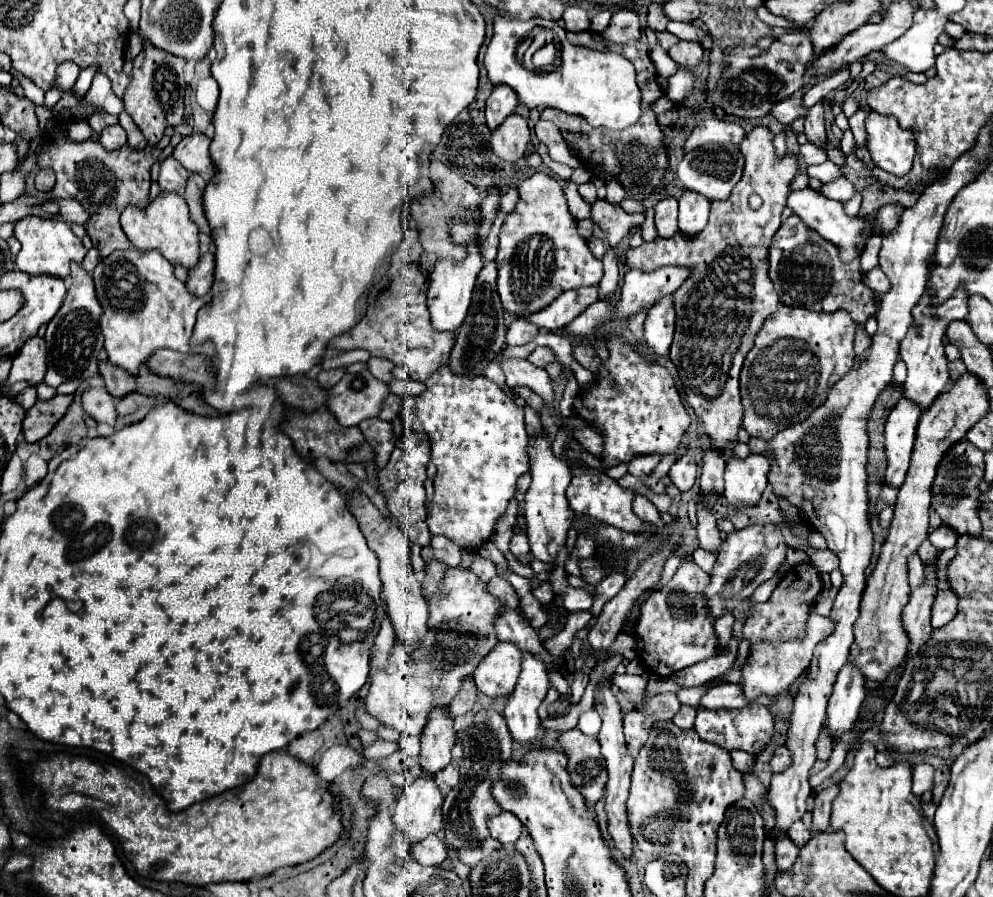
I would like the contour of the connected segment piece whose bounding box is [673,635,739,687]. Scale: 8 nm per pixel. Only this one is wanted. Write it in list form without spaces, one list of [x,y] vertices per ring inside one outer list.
[[[731,635],[727,647],[723,649],[719,657],[711,657],[707,661],[701,661],[701,663],[695,663],[691,667],[677,671],[673,675],[673,681],[681,687],[699,687],[699,685],[709,683],[711,679],[723,675],[733,665],[733,661],[737,659],[737,645],[739,645],[739,639]]]

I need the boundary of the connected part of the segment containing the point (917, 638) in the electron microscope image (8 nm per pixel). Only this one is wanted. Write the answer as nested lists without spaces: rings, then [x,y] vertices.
[[[937,561],[925,563],[923,583],[911,591],[911,601],[907,609],[903,609],[903,625],[911,637],[909,653],[915,653],[923,641],[931,635],[931,607],[937,595]]]

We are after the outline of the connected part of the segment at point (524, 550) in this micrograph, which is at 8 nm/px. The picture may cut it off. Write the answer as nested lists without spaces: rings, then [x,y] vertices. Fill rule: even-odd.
[[[515,533],[515,535],[513,535],[511,553],[513,553],[515,557],[521,557],[521,555],[527,555],[527,553],[529,553],[529,543],[527,543],[527,537],[525,537],[523,533]]]

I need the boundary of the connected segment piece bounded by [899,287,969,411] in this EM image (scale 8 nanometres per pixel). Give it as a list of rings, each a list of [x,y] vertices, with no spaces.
[[[925,287],[923,297],[919,299],[919,303],[913,307],[911,315],[915,325],[907,331],[907,337],[903,339],[899,353],[901,359],[907,365],[907,381],[905,381],[905,399],[917,403],[923,411],[929,409],[929,405],[949,387],[951,377],[949,377],[949,369],[947,369],[947,357],[943,353],[943,335],[945,329],[951,321],[955,321],[955,317],[967,317],[967,297],[969,293],[963,287],[957,287],[955,293],[941,305],[931,305],[931,289]]]

